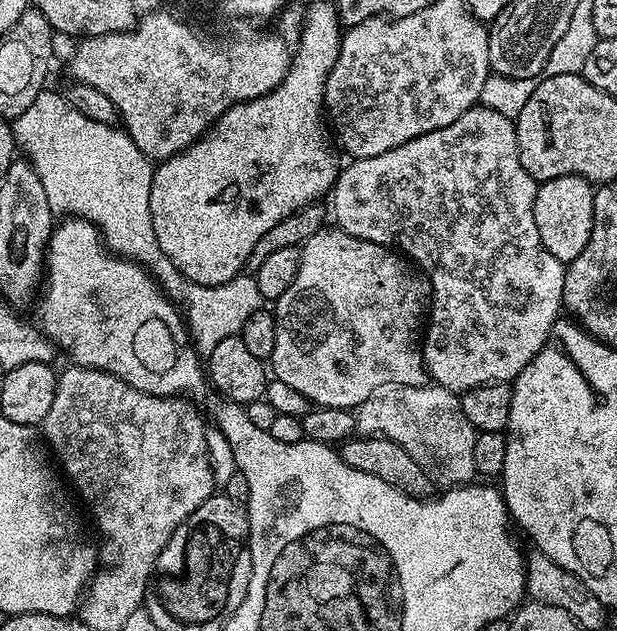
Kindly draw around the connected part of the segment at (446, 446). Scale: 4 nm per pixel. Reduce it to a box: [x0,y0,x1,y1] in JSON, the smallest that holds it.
[355,384,478,488]

